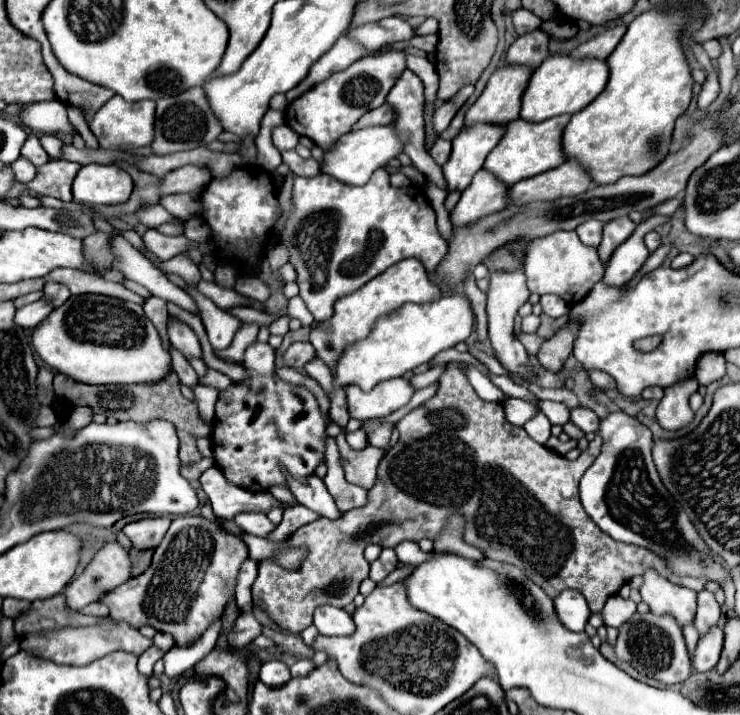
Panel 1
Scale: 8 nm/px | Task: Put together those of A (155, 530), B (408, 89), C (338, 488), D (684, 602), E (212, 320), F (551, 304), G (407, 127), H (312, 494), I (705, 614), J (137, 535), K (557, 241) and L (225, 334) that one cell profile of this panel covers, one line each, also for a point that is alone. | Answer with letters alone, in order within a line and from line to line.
A J
B G
C
D
E L
F
H
I
K

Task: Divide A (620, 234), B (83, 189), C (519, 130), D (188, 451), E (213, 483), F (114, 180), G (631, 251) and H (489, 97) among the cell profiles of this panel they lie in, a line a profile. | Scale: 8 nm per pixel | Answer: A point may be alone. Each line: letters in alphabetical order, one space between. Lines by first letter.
A
B F
C
D
E
G
H

